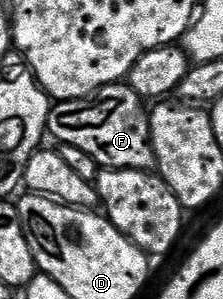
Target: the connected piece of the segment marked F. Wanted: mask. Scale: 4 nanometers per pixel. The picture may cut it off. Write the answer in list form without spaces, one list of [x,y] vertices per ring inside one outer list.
[[[127,83],[111,84],[99,88],[96,95],[87,100],[61,100],[53,103],[48,109],[47,135],[56,139],[57,145],[78,146],[94,158],[94,162],[101,168],[129,168],[139,172],[148,172],[156,168],[156,155],[152,149],[152,127],[148,121],[150,115],[145,101]]]

